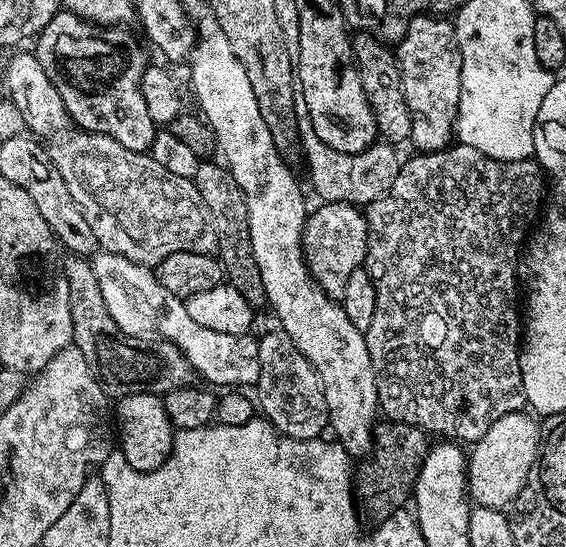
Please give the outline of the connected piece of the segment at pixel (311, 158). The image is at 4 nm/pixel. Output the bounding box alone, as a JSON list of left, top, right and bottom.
[298,119,401,206]

